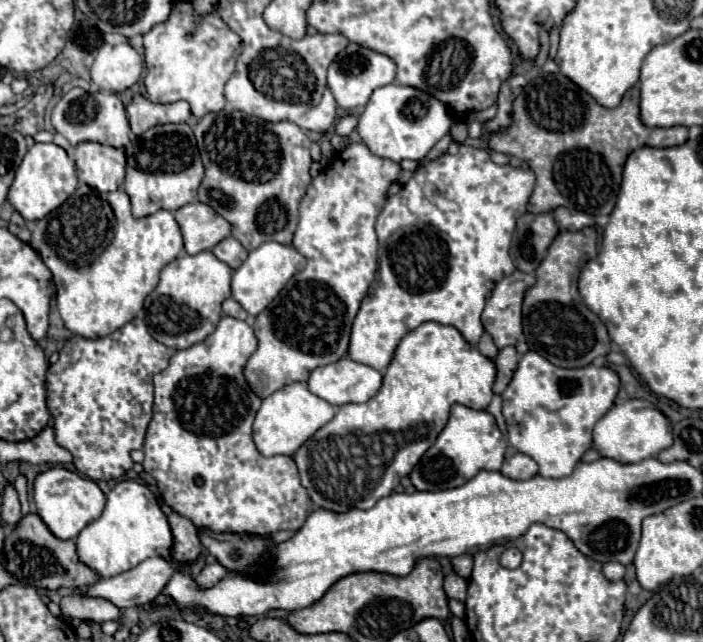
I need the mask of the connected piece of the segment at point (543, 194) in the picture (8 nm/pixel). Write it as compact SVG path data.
M561 72L557 74L539 74L525 86L523 94L513 102L513 126L503 134L489 134L489 146L495 152L503 152L507 156L515 156L531 166L531 170L537 176L535 190L529 198L529 212L541 214L551 212L553 208L565 206L569 210L589 212L591 216L609 216L619 184L621 184L621 168L627 160L627 156L641 146L677 146L687 140L687 128L685 126L673 126L673 128L649 128L641 122L639 116L639 84L635 84L625 96L621 106L617 108L605 108L599 106L585 90L581 90L577 84L573 84L567 76Z

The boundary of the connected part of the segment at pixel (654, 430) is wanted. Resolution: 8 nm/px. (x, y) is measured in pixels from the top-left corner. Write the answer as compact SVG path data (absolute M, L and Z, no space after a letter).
M625 400L615 404L593 430L593 448L603 456L617 460L621 464L641 462L645 458L655 458L661 450L673 444L673 434L669 430L667 418L645 400Z

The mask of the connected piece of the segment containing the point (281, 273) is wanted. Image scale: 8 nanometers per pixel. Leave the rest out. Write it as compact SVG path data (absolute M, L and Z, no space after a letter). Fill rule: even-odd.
M265 242L253 252L249 252L247 260L237 270L233 270L231 298L237 300L245 312L257 316L271 304L271 300L281 292L281 288L289 282L289 278L301 272L301 268L305 268L305 258L293 246L283 246L279 242Z

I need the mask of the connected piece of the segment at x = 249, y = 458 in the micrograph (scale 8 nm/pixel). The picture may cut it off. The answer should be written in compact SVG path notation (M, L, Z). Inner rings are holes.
M223 316L215 328L213 334L209 334L201 344L193 344L191 348L185 350L177 350L171 360L169 366L153 376L153 384L155 384L155 404L153 404L153 418L147 426L147 436L145 436L145 444L143 444L143 452L145 452L145 460L143 460L143 470L147 474L151 474L157 480L157 488L161 492L161 496L165 498L165 502L179 512L181 516L189 518L197 528L209 528L213 532L235 532L235 534L273 534L279 530L299 530L301 524L305 524L309 512L315 510L313 502L309 500L305 488L299 482L299 472L297 466L293 462L291 456L263 456L259 454L259 450L253 444L253 436L251 436L251 426L255 420L255 414L261 406L261 398L253 394L253 390L249 390L245 378L243 378L243 368L245 362L249 360L249 356L257 350L257 338L253 334L253 328L237 318L231 316Z

